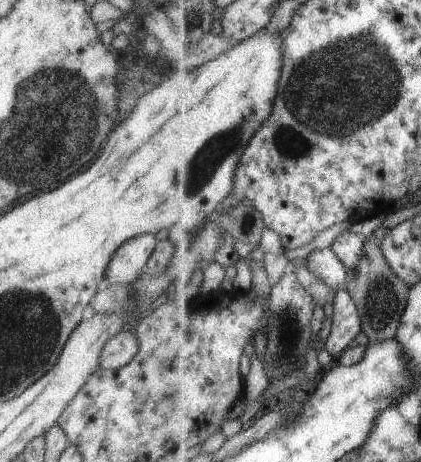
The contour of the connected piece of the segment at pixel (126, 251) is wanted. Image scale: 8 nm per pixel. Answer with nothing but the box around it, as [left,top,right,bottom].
[103,233,159,285]

